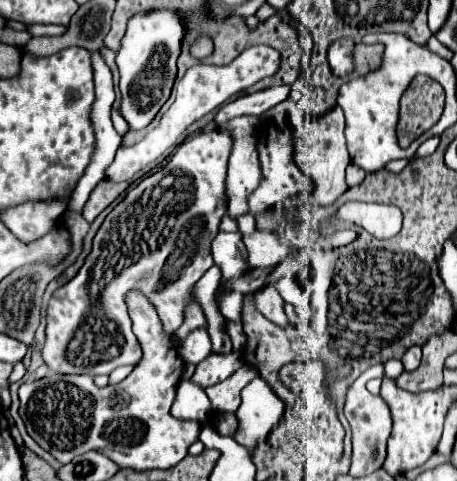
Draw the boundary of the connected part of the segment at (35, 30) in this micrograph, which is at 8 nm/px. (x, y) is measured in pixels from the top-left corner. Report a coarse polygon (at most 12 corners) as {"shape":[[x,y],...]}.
{"shape":[[27,25],[33,37],[63,35],[63,25]]}

